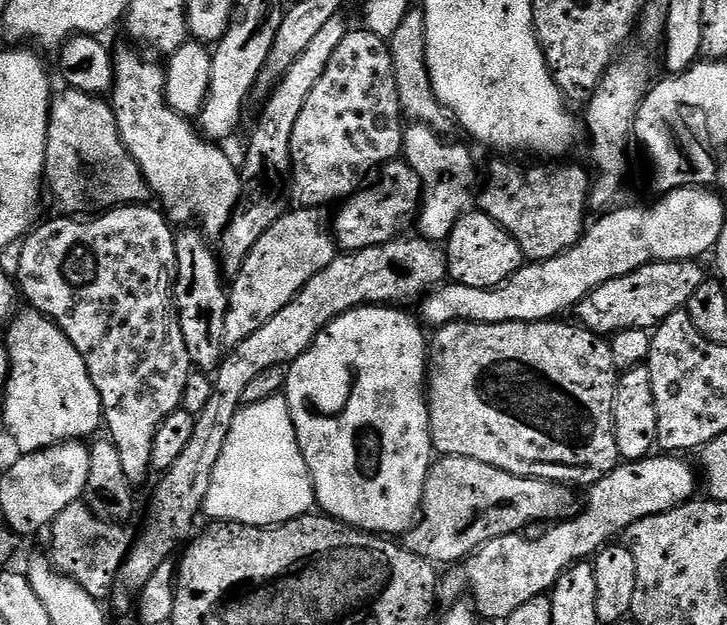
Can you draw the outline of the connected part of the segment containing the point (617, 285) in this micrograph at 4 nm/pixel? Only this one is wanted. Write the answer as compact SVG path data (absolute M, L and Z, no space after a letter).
M675 260L647 264L622 278L614 278L598 286L574 309L580 327L589 328L598 336L611 337L622 330L646 328L654 330L670 314L687 309L690 298L706 279L703 263L694 260Z

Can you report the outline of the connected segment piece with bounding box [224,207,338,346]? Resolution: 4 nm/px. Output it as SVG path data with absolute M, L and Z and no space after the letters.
M301 208L285 211L284 215L258 238L240 275L231 281L226 314L225 345L241 344L254 330L262 330L282 306L292 299L338 255L338 245L330 231L330 220L318 208Z

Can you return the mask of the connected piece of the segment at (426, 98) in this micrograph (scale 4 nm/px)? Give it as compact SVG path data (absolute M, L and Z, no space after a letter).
M414 6L408 11L406 18L402 18L402 26L394 30L390 47L394 62L394 82L398 86L400 111L405 121L425 124L427 128L445 138L455 137L455 132L458 132L456 116L438 98L430 78L426 58L426 26L423 11L419 7Z

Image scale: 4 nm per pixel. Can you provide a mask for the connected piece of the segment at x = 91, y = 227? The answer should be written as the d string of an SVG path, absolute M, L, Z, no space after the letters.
M144 202L112 206L107 210L101 211L104 213L101 216L94 217L93 220L71 220L68 216L60 216L57 220L46 221L47 219L45 219L39 227L29 232L23 241L21 270L18 277L18 288L22 293L23 299L27 303L29 300L32 303L29 305L35 311L43 312L45 316L49 316L63 330L66 338L70 338L70 342L74 342L78 354L82 354L82 358L88 367L90 378L98 390L100 401L104 407L102 420L106 425L106 432L108 428L107 435L118 446L118 452L122 454L122 470L126 470L126 478L129 484L133 486L146 483L148 475L153 475L152 455L154 454L154 440L164 420L175 412L181 411L188 377L194 371L192 359L186 350L186 342L182 338L180 315L176 309L176 297L174 295L176 291L177 233L175 231L172 232L171 226L173 227L173 225L170 223L169 217L159 207L156 207L156 209L147 208L148 206Z

